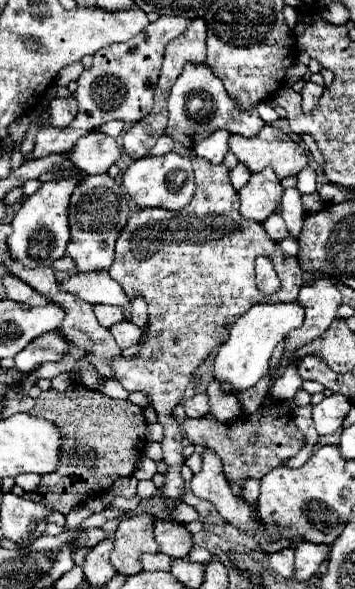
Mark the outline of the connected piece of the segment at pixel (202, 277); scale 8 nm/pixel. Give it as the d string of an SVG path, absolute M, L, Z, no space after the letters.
M194 156L191 159L195 177L196 189L192 202L182 210L162 210L162 208L142 208L134 212L126 226L120 232L120 238L116 240L116 258L110 266L110 276L126 290L130 298L142 296L148 302L148 334L146 340L140 342L140 352L132 358L124 356L112 356L110 368L114 372L114 378L128 390L140 390L146 392L152 408L158 412L158 422L164 426L164 462L166 462L166 482L160 488L160 492L170 500L182 500L184 498L184 478L180 474L184 466L182 456L182 428L174 416L176 404L182 400L184 390L188 386L188 380L192 372L198 368L198 364L208 358L208 354L214 350L216 344L226 342L230 336L232 324L246 312L250 306L258 302L270 302L268 296L260 294L254 284L254 260L258 256L268 256L282 280L282 302L294 302L298 298L298 292L302 288L302 270L298 266L298 260L292 256L286 256L276 250L276 242L270 240L258 222L250 222L242 218L238 210L238 192L234 190L226 164L212 164L206 162L206 158Z

